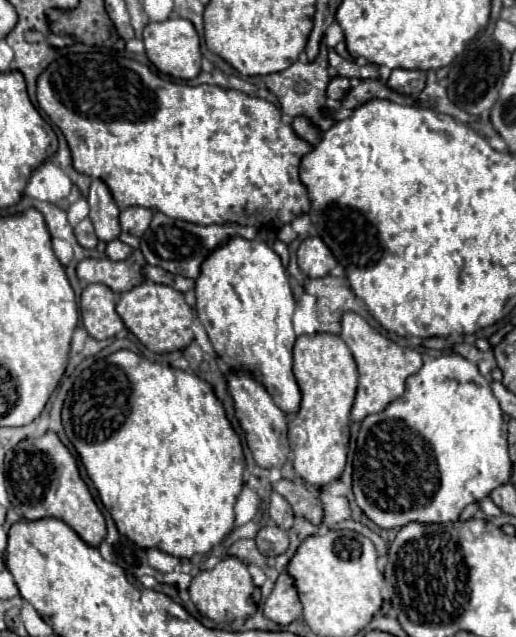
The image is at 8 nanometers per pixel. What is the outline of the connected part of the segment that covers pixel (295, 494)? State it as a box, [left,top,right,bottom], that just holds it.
[272,479,322,525]

